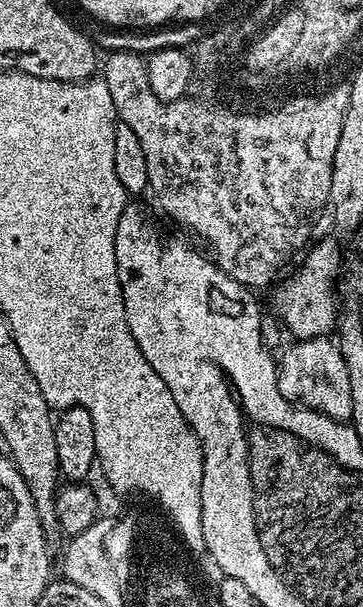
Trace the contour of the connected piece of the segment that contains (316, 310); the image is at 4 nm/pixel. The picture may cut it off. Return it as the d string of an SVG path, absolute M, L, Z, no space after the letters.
M321 242L315 246L304 255L301 271L290 282L282 281L281 291L277 294L281 318L297 340L332 335L339 322L338 307L333 307L333 277L341 270L341 250L333 242Z

